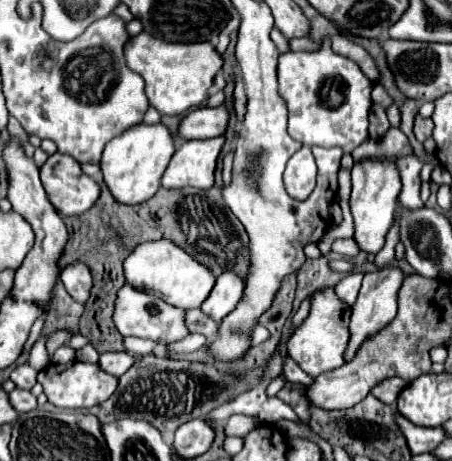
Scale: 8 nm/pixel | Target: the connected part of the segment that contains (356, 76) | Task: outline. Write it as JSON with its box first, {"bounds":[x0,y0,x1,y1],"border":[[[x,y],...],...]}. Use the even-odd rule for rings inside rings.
{"bounds":[278,45,374,153],"border":[[[324,45],[318,51],[286,51],[278,57],[278,93],[288,105],[288,133],[292,139],[306,147],[340,147],[344,153],[352,153],[360,143],[368,139],[368,115],[370,93],[374,83],[362,73],[360,65],[348,57],[342,57]]]}

